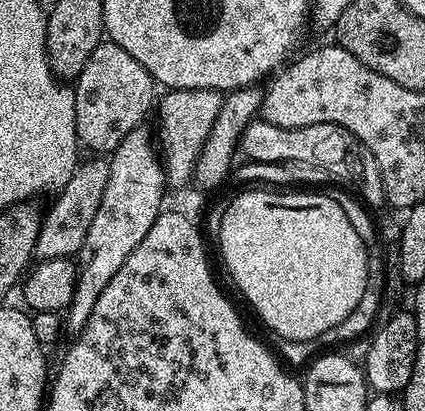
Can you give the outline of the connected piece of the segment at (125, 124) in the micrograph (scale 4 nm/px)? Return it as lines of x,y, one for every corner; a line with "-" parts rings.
108,40
101,41
95,48
95,52
91,52
91,56
87,56
87,64
83,64
83,72
79,72
73,86
78,143
84,149
86,146
87,149
93,150
89,152
112,152
123,140
123,136
127,136
127,132
142,125
148,114
150,117
155,106
153,90
155,91
153,77
149,75
147,68
143,68
143,64
139,64
139,60
135,60
135,56
123,52
123,48
119,48
119,44

